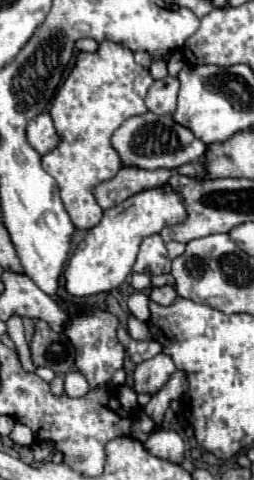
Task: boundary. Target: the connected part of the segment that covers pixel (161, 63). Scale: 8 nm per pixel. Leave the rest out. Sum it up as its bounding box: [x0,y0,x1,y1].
[150,55,168,79]

